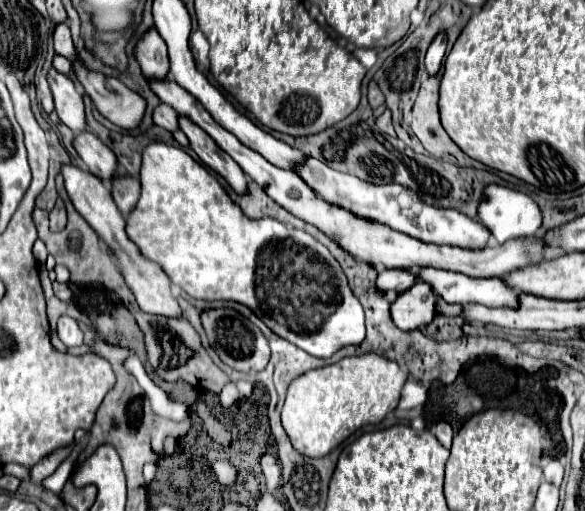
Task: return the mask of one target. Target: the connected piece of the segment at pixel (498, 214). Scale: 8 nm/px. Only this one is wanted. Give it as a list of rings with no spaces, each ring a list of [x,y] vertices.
[[[489,185],[485,189],[485,197],[479,203],[479,221],[493,233],[497,243],[505,243],[515,237],[535,235],[541,227],[541,211],[531,197],[521,191],[513,191],[503,185]]]

